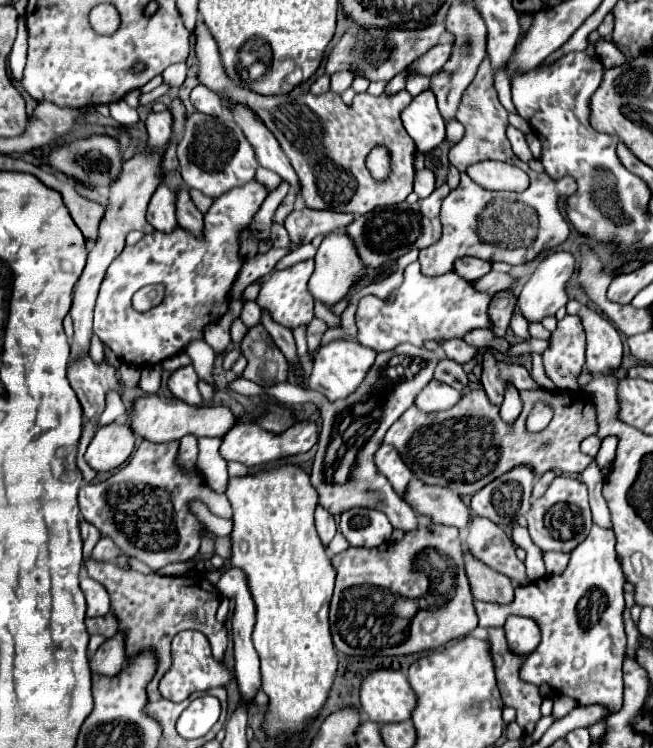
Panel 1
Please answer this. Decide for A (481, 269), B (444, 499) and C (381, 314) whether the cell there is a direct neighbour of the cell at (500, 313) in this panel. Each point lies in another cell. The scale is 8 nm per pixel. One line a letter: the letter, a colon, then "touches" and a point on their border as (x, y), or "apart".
A: apart
B: apart
C: touches (487, 312)

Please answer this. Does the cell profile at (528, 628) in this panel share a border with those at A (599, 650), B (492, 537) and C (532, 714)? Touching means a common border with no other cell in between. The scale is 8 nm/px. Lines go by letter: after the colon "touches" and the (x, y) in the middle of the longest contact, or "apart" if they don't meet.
A: touches (530, 619)
B: apart
C: touches (507, 644)

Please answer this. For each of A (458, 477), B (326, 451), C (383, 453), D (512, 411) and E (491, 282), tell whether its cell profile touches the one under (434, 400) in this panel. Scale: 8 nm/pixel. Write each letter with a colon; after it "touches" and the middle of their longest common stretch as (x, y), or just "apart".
A: touches (440, 410)
B: touches (422, 390)
C: apart
D: apart
E: apart

